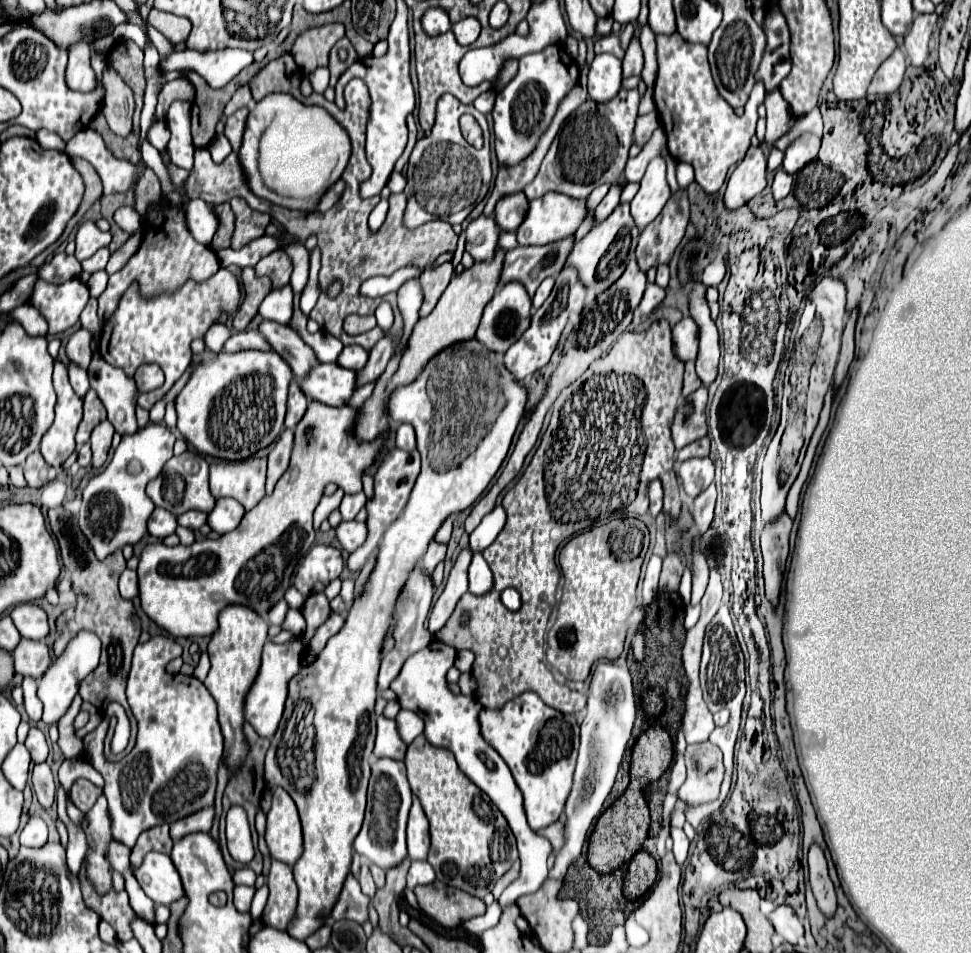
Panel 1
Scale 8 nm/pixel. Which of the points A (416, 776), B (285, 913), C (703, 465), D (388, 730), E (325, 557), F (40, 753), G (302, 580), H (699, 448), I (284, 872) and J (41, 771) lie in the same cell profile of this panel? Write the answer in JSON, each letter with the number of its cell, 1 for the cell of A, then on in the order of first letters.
{"A":1,"B":2,"C":3,"D":4,"E":5,"F":6,"G":5,"H":7,"I":2,"J":8}

